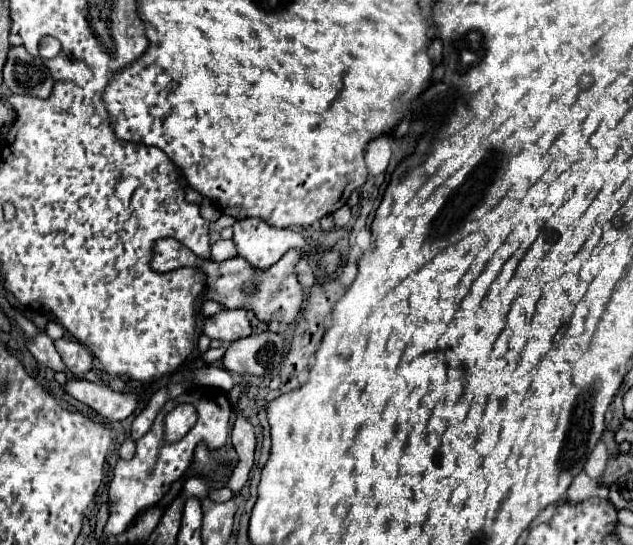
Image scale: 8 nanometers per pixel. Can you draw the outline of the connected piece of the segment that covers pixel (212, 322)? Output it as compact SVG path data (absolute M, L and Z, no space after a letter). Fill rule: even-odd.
M225 309L213 317L209 317L203 325L203 333L209 339L221 339L221 341L237 341L241 337L247 337L251 333L251 325L247 319L245 309Z

